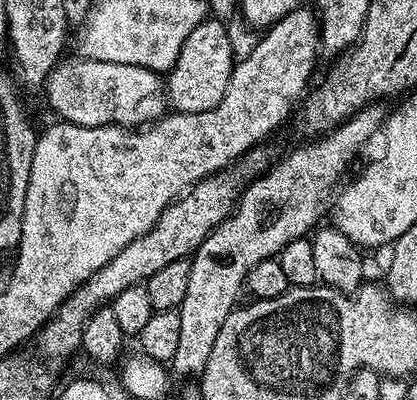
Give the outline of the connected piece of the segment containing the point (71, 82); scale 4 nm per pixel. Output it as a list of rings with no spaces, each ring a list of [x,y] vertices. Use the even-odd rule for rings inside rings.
[[[72,57],[58,61],[43,79],[45,98],[60,121],[76,126],[140,128],[154,123],[164,115],[167,92],[162,77],[156,71],[146,66]]]

